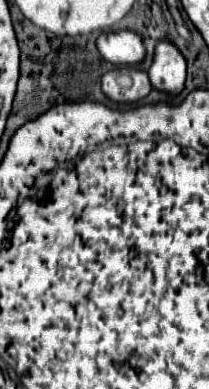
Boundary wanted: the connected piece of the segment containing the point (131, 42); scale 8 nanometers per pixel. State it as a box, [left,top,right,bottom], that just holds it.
[97,30,145,64]

